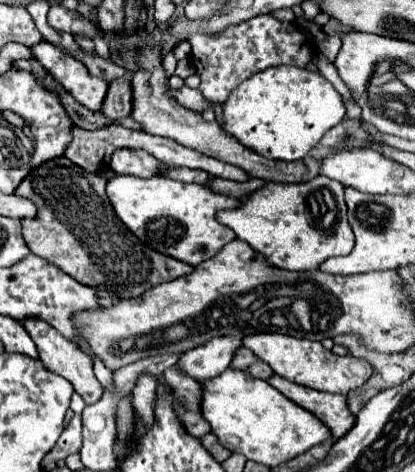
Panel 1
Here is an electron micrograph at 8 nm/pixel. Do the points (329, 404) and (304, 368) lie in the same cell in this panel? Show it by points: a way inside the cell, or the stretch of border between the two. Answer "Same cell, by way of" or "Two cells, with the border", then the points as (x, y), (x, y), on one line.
Two cells, with the border (274, 374), (280, 375), (284, 380), (291, 381), (292, 384), (302, 385), (304, 388), (347, 396)

